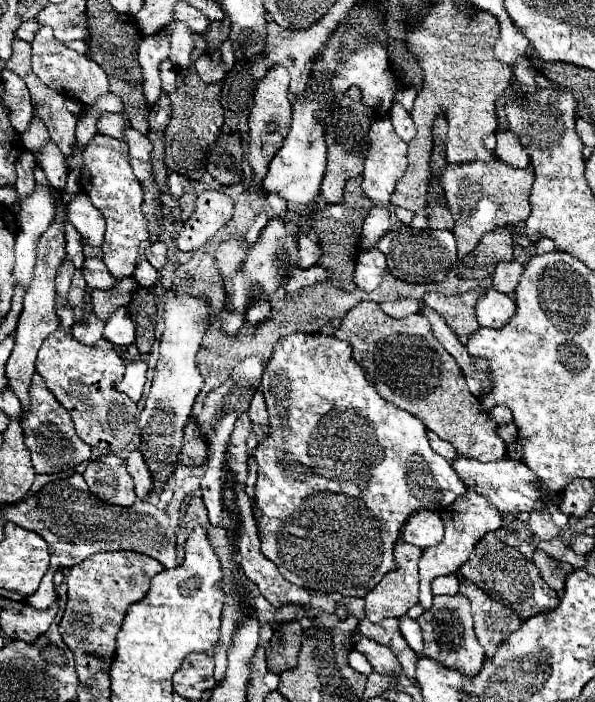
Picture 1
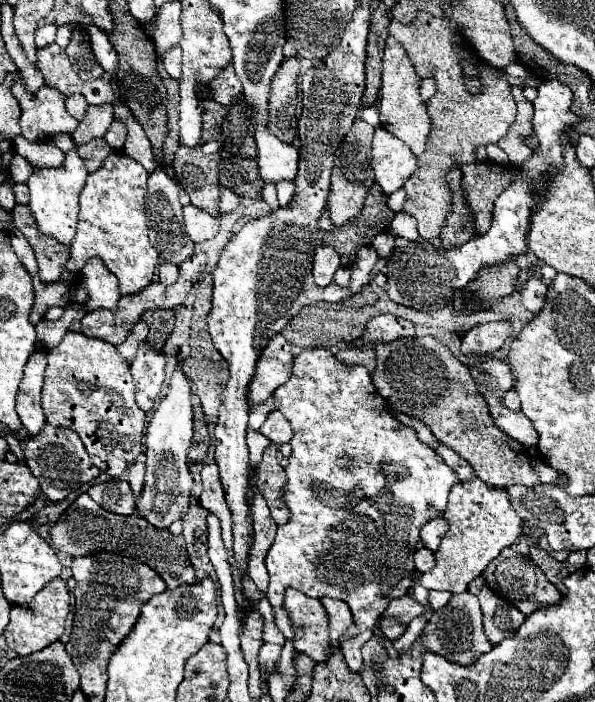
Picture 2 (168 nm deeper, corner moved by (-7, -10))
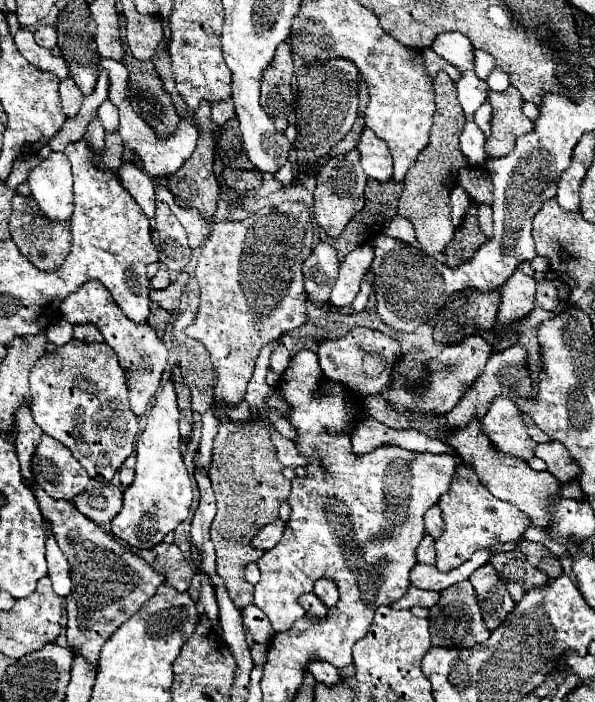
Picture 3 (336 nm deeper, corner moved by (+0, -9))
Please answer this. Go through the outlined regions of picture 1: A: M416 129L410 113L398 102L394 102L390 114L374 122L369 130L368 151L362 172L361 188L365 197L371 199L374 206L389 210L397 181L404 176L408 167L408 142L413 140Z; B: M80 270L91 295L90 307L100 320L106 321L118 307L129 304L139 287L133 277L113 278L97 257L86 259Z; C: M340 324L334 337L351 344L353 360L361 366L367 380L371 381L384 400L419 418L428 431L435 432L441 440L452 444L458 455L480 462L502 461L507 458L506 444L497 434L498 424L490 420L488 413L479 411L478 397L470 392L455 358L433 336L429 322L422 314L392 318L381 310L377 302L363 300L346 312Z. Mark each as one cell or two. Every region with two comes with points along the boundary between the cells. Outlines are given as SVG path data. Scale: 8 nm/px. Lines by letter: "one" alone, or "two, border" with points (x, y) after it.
A: two, border (389, 114), (392, 128), (407, 143)
B: two, border (116, 279), (113, 285), (106, 289), (89, 289)
C: one

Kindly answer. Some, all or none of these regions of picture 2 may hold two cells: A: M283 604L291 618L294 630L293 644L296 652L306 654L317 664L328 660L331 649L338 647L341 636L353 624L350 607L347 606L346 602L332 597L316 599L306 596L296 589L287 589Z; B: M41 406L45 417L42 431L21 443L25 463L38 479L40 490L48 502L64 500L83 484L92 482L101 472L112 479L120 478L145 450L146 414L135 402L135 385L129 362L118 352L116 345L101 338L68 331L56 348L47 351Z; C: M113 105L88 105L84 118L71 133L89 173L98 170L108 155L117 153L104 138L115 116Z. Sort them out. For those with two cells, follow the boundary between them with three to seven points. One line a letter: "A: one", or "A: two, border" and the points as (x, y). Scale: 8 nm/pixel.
A: two, border (321, 599), (321, 604), (328, 617), (329, 638), (335, 646)
B: two, border (45, 423), (71, 429), (83, 444), (89, 459), (101, 471)
C: two, border (103, 137), (92, 137), (76, 146)

